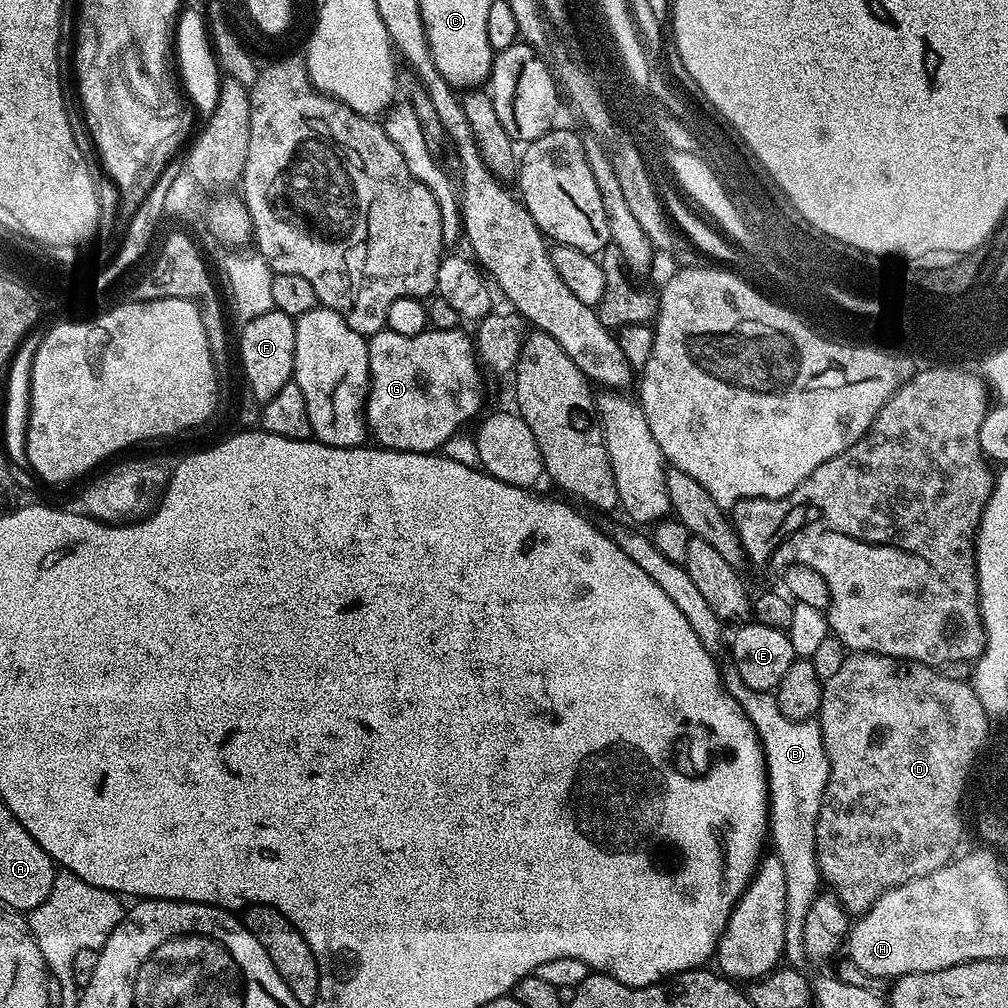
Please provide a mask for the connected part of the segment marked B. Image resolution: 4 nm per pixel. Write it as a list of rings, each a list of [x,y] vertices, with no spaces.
[[[732,676],[732,680],[723,680],[724,689],[740,703],[746,718],[756,731],[756,737],[760,740],[760,749],[764,751],[764,767],[768,777],[768,832],[774,854],[778,862],[782,862],[782,874],[786,874],[786,906],[784,917],[786,918],[786,930],[784,931],[784,960],[789,965],[800,966],[805,963],[803,946],[803,927],[806,926],[806,914],[814,902],[817,893],[821,891],[822,881],[820,867],[816,861],[816,823],[818,814],[823,804],[824,786],[826,781],[826,746],[822,742],[819,723],[815,719],[791,720],[778,710],[778,702],[772,692],[754,690],[746,686],[746,682],[740,680],[740,676]]]

